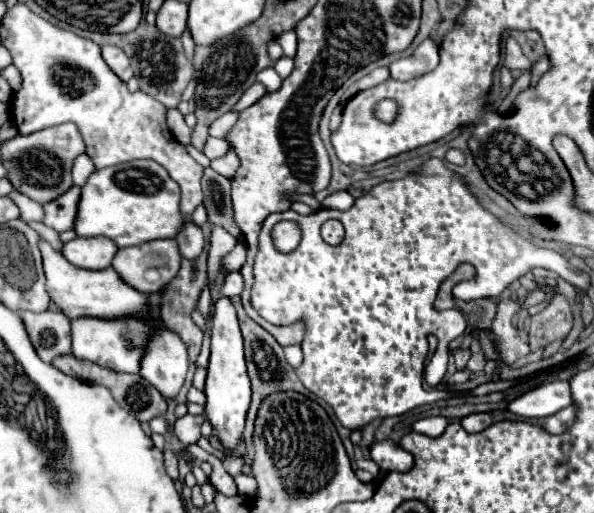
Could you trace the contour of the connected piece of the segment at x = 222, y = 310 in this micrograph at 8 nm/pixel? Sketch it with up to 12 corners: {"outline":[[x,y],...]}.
{"outline":[[216,302],[204,414],[236,450],[252,400],[232,302]]}

